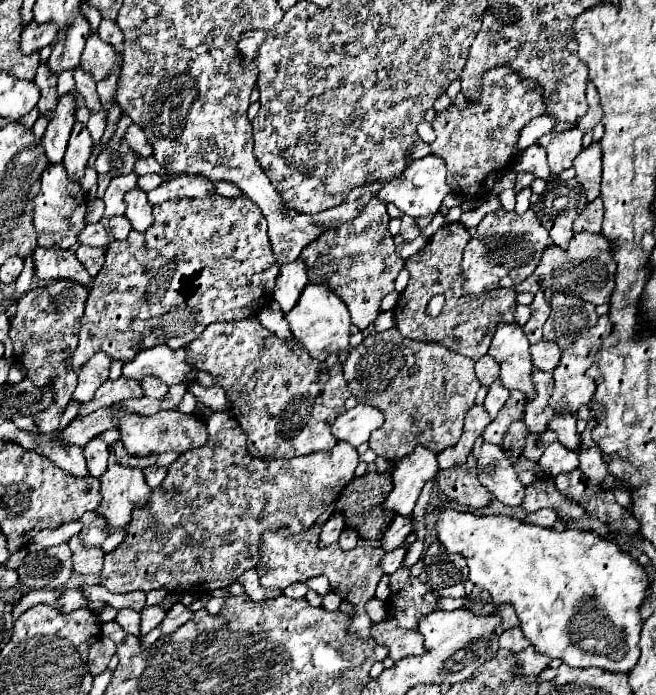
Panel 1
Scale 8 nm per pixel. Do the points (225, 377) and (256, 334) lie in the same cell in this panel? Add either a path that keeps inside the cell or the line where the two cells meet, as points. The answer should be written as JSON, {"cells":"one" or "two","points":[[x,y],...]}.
{"cells":"one","points":[[222,371],[241,348]]}

